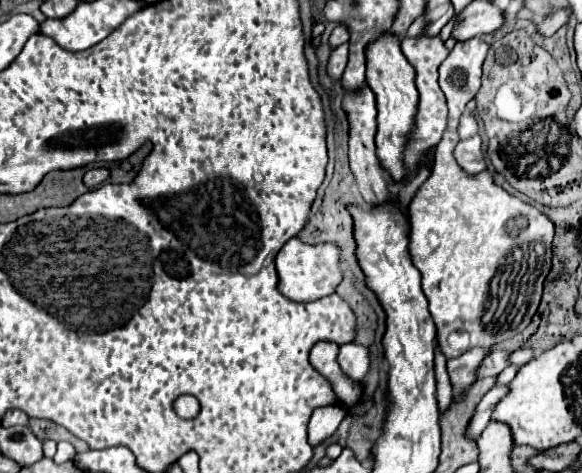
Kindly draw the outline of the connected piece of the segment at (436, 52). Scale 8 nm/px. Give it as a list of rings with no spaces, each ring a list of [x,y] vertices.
[[[404,37],[402,39],[402,53],[408,59],[408,63],[415,69],[415,82],[416,87],[418,87],[418,93],[420,93],[420,101],[418,101],[418,111],[416,111],[418,115],[414,117],[414,127],[412,127],[410,135],[406,137],[406,151],[404,151],[406,179],[402,179],[398,185],[406,185],[410,181],[410,177],[414,177],[418,173],[418,163],[420,163],[422,151],[434,147],[440,141],[442,131],[446,127],[446,117],[448,117],[446,97],[444,97],[444,93],[442,93],[438,83],[438,68],[440,63],[448,57],[448,51],[446,51],[444,43],[440,41],[440,37],[434,37],[434,39],[418,37],[418,41],[414,41],[410,37]]]

